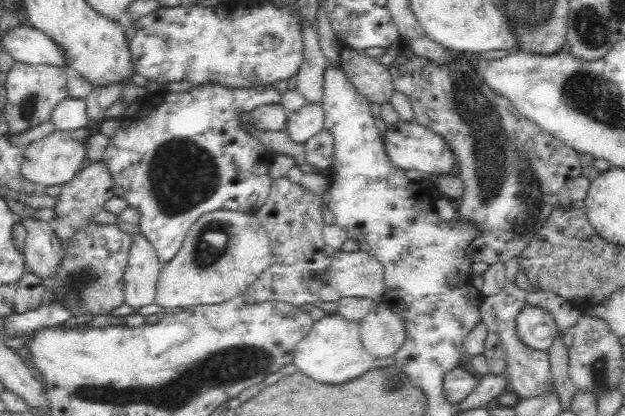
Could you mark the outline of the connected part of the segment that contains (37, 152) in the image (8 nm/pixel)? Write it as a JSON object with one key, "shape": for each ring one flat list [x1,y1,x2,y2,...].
{"shape":[[56,129,52,134,27,144,24,160,21,162,21,173,26,180,43,189,47,186,66,184,76,176,87,161,83,141,75,140,71,131]]}

